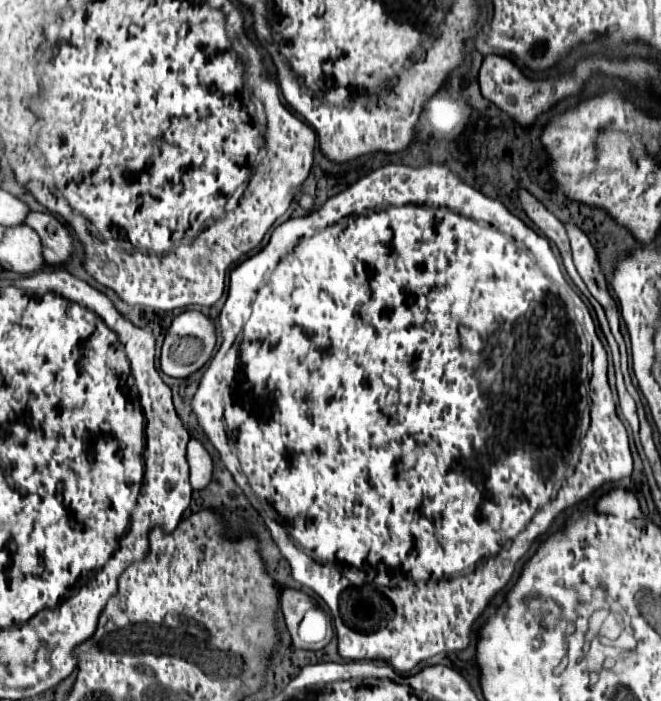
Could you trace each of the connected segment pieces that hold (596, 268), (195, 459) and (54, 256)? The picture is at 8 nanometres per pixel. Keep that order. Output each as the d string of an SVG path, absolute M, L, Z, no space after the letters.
M564 223L570 245L572 245L572 255L574 255L574 265L582 277L582 281L586 283L586 287L590 289L590 293L598 299L598 303L604 307L604 311L608 313L608 317L616 315L616 303L608 291L606 279L602 275L600 263L596 259L596 251L590 245L590 239L586 237L586 233L576 227L574 223Z
M190 439L186 459L190 465L190 485L192 489L204 489L212 477L212 459L200 441Z
M28 213L24 219L28 227L32 227L42 241L42 255L48 265L64 263L72 253L72 237L68 229L50 213Z

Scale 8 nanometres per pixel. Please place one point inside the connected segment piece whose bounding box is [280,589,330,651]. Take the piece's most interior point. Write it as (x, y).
(294, 603)

